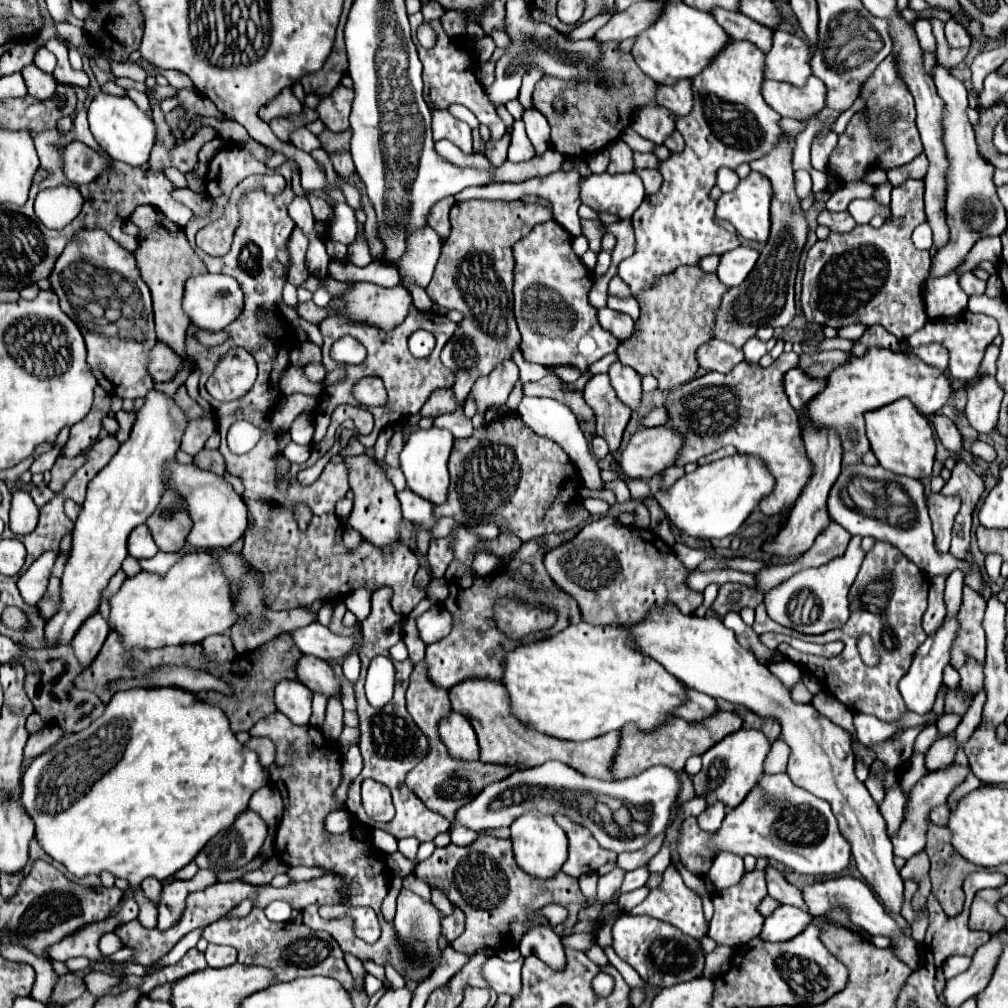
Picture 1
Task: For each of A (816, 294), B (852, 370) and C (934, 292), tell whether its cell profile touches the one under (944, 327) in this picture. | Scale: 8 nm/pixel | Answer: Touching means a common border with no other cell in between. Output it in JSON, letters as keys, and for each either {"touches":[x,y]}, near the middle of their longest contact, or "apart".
{"A":{"touches":[917,331]},"B":{"touches":[949,378]},"C":{"touches":[948,316]}}

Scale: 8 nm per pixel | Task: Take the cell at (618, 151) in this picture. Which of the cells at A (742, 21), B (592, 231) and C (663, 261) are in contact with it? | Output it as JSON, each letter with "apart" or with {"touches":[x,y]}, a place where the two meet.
{"A":"apart","B":"apart","C":"apart"}

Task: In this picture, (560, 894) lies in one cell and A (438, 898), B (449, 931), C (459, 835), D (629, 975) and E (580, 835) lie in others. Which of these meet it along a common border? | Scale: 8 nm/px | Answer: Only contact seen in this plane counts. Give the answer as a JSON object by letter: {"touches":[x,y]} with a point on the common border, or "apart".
{"A":{"touches":[444,894]},"B":{"touches":[464,922]},"C":{"touches":[467,844]},"D":"apart","E":{"touches":[568,874]}}

